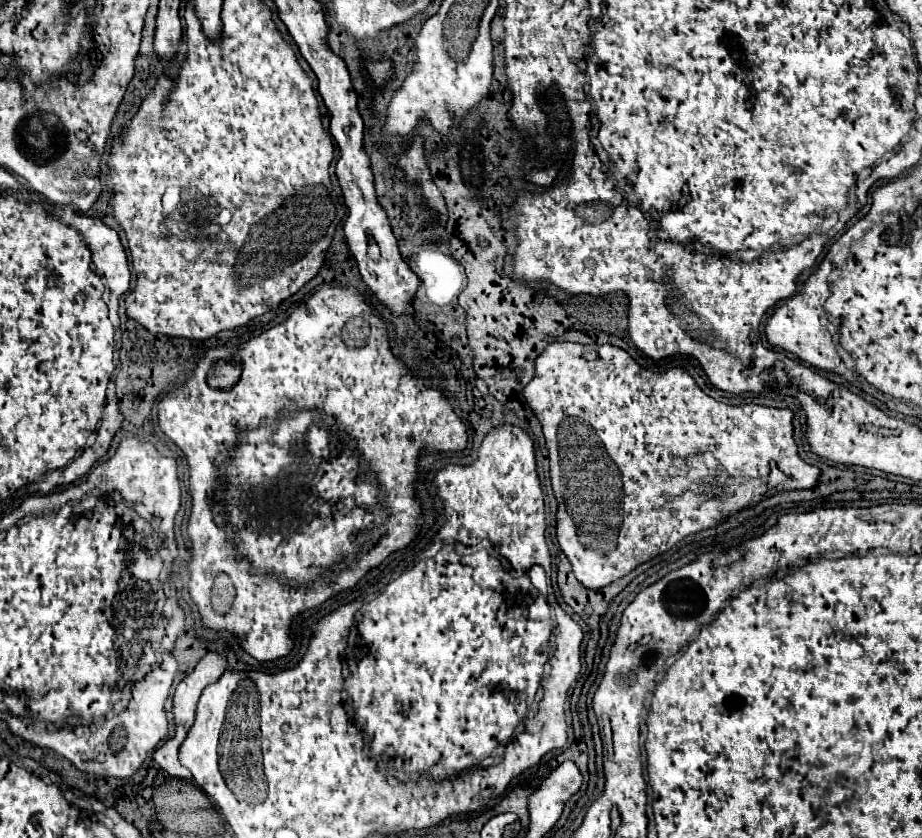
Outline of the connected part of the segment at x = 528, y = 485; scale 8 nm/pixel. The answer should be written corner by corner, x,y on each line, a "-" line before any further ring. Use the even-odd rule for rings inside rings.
499,423
489,429
485,435
479,457
473,465
445,465
433,479
433,485
439,491
439,499
445,505
445,523
435,535
434,540
446,544
477,545
481,539
489,537
497,543
501,557
505,557
513,569
527,571
531,565
541,565
547,571
551,569
551,555
545,539
545,501
541,493
541,483
535,463
533,439
519,427
511,423

